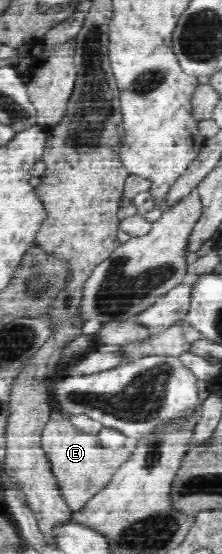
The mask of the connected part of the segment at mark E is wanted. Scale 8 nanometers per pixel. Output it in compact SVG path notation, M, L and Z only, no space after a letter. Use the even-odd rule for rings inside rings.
M51 417L43 429L40 442L73 513L79 511L93 495L107 487L111 476L123 462L127 462L132 453L127 448L105 448L98 435L78 430L69 418Z

